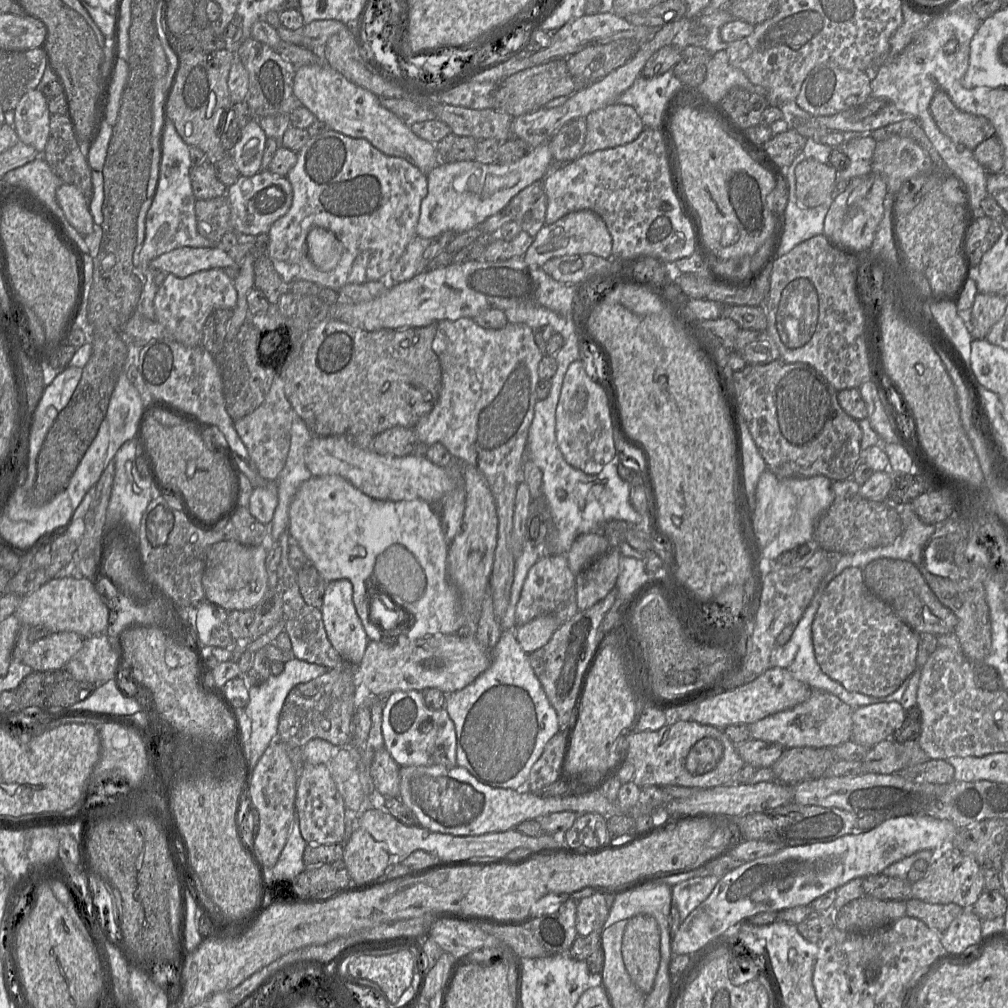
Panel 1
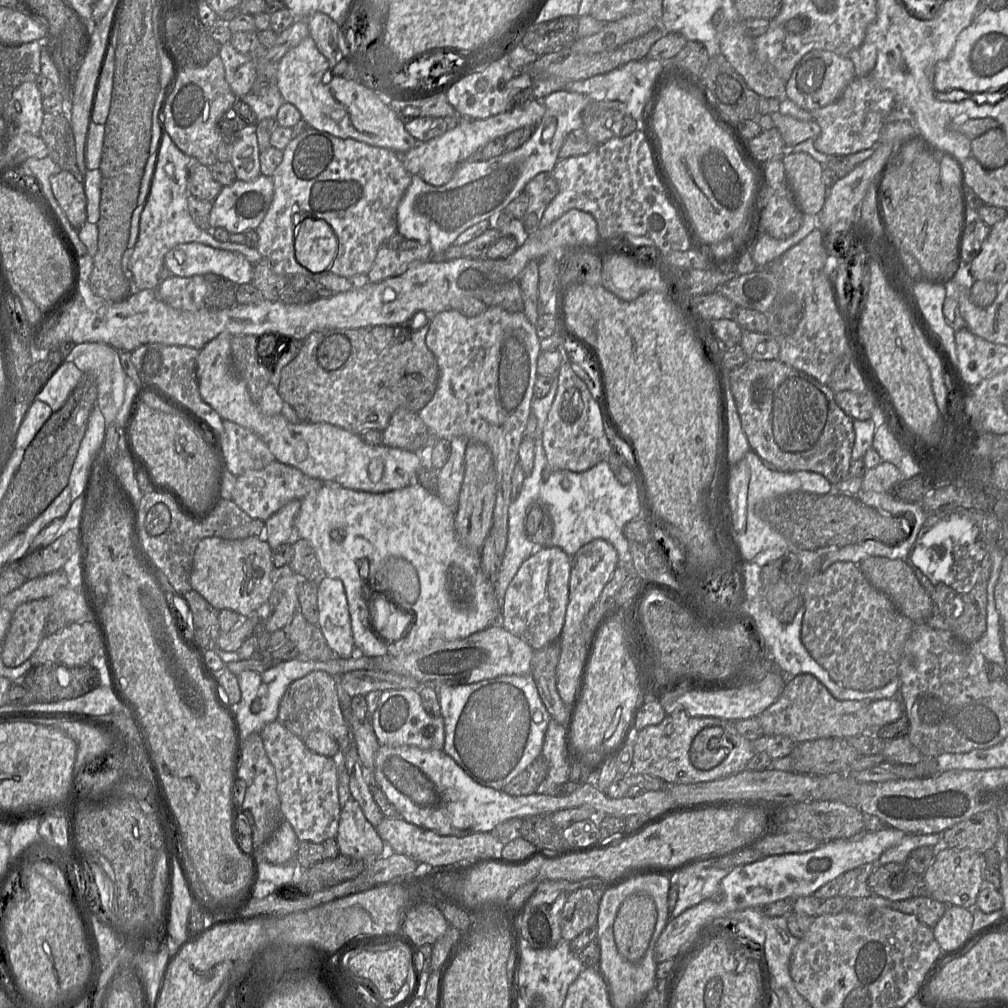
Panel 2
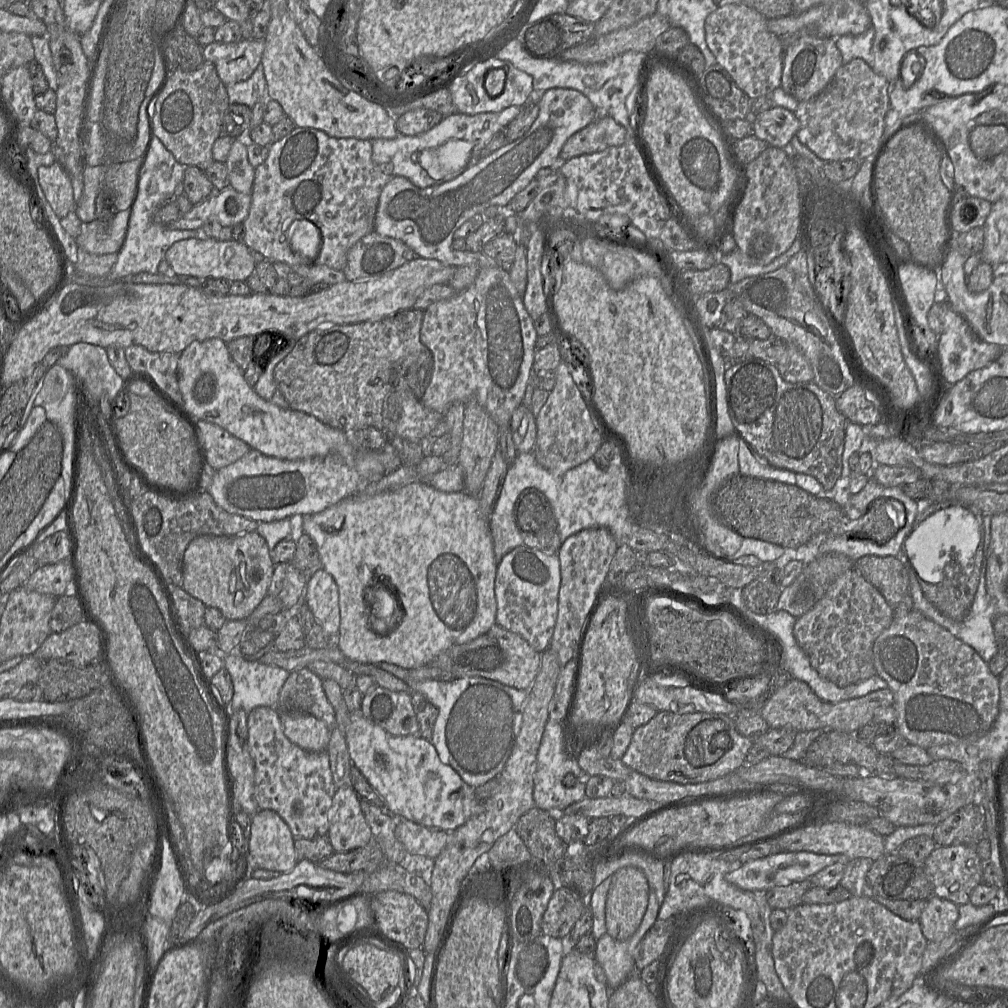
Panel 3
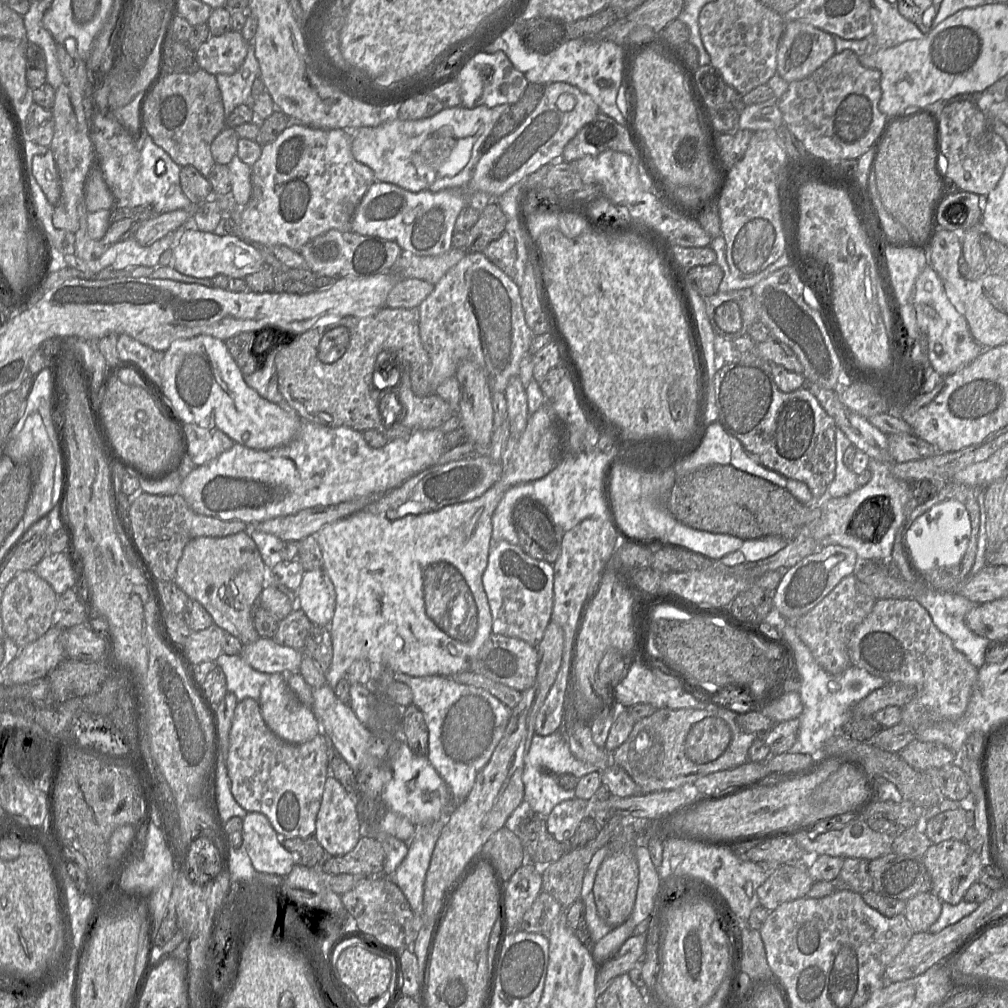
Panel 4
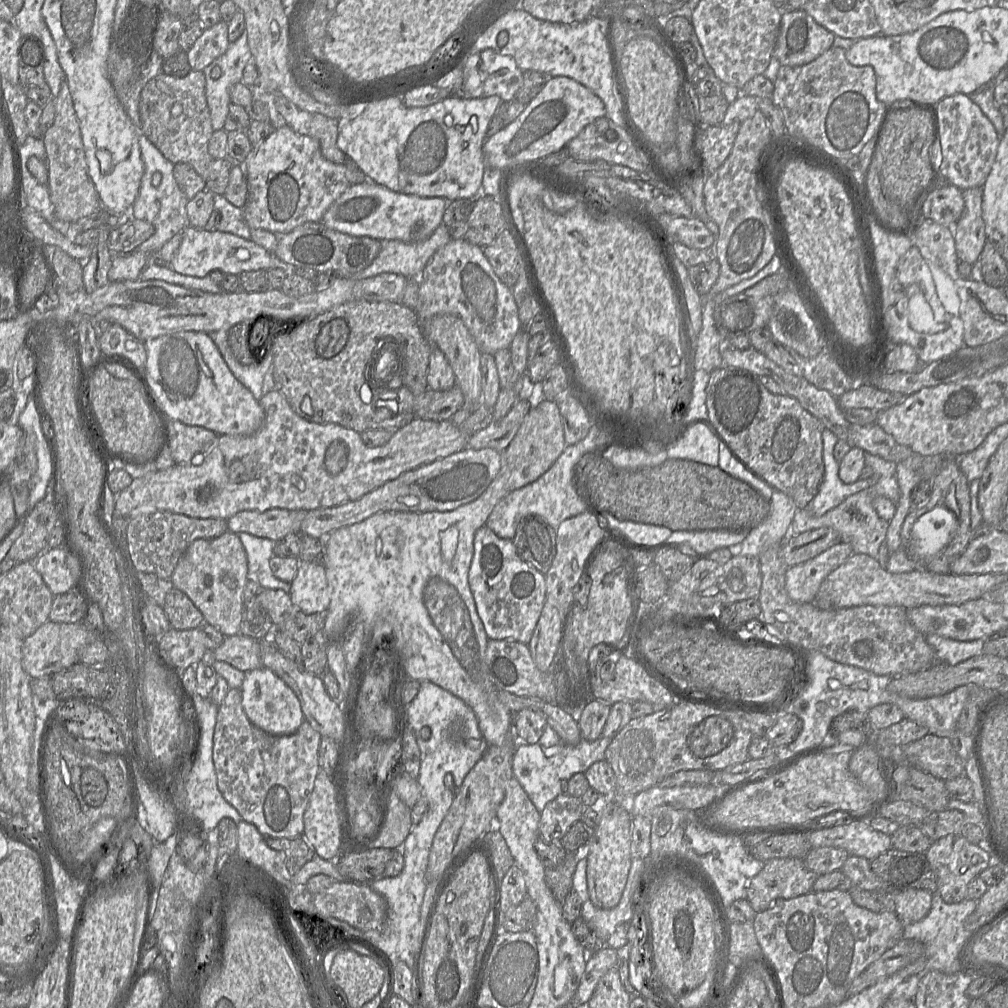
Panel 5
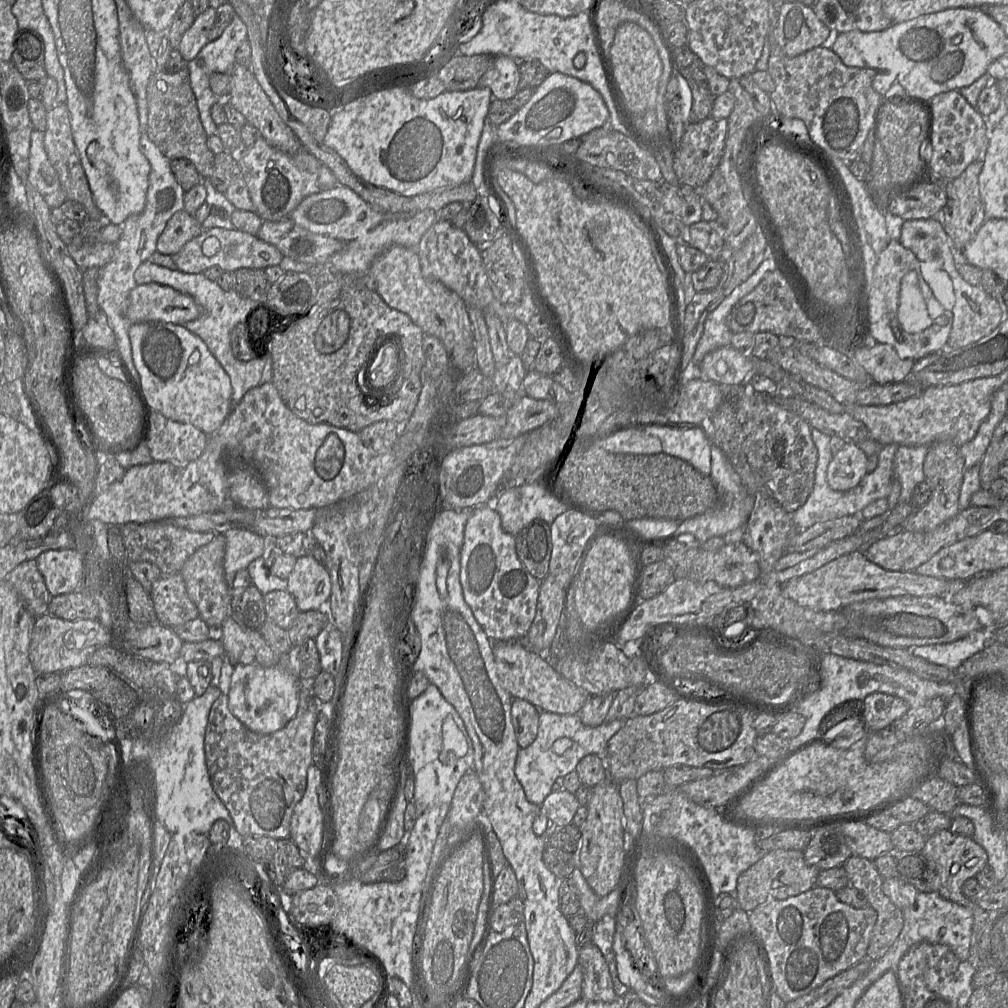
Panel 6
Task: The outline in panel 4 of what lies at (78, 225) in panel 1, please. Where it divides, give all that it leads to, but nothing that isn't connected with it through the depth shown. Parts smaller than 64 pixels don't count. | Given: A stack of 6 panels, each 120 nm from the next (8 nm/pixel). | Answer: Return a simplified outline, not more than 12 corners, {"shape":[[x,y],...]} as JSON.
{"shape":[[49,147],[33,157],[32,174],[50,204],[57,205],[61,184]]}

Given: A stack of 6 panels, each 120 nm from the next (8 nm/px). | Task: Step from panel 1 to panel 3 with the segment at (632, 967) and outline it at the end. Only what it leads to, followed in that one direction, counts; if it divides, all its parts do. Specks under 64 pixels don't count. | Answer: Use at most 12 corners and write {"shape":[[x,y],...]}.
{"shape":[[636,867],[612,877],[606,932],[624,941],[646,912],[649,885]]}

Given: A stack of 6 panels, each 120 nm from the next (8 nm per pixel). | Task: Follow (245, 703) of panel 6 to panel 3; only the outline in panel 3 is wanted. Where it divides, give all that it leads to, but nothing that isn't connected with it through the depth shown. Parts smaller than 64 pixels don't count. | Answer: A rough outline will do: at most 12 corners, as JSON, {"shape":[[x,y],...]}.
{"shape":[[280,712],[286,737],[327,751],[330,728],[313,715]]}

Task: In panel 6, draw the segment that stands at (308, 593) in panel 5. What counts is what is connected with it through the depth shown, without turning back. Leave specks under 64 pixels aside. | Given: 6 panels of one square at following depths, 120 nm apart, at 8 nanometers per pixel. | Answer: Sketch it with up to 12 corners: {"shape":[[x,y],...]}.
{"shape":[[298,557],[287,591],[300,612],[325,608],[330,574]]}

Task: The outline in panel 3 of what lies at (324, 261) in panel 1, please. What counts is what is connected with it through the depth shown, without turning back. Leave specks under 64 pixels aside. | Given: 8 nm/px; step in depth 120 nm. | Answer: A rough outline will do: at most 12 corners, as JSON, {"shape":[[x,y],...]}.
{"shape":[[296,220],[288,230],[291,249],[315,259],[321,249],[319,228]]}

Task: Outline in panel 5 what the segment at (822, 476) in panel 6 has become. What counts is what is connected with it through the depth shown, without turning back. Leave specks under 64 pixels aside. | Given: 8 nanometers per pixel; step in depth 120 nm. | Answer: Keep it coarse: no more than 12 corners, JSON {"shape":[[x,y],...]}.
{"shape":[[822,431],[824,477],[806,508],[821,516],[847,497],[875,484],[844,483],[833,449],[839,438]]}

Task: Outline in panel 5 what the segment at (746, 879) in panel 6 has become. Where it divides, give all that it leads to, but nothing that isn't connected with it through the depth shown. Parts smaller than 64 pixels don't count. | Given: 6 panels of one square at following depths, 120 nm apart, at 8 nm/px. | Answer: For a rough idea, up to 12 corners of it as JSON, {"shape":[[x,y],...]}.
{"shape":[[774,858],[751,879],[759,913],[778,898],[809,893],[817,877],[804,859]]}

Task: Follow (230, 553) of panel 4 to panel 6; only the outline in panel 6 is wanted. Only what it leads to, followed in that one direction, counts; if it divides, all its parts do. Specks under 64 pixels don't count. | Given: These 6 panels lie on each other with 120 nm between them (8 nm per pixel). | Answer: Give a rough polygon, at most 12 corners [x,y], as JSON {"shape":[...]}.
{"shape":[[224,534],[179,570],[199,617],[218,629],[231,611]]}

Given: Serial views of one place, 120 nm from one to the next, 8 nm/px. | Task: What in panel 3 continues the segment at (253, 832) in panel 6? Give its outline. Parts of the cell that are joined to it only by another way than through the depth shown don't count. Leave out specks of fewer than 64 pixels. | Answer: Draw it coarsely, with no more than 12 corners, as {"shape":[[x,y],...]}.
{"shape":[[248,712],[258,808],[295,839],[327,835],[336,793],[327,751],[284,734]]}

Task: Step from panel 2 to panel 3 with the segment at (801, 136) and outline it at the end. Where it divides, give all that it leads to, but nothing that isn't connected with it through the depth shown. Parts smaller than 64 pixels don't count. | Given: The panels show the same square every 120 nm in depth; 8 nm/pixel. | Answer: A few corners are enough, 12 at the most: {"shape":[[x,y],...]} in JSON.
{"shape":[[773,106],[756,115],[753,135],[788,148],[801,124],[794,112]]}

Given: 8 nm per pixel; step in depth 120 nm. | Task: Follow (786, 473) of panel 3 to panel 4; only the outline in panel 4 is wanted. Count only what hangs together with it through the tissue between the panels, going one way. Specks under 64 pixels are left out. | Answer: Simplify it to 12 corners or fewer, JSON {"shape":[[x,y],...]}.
{"shape":[[734,437],[730,440],[731,466],[786,487],[805,503],[787,478],[764,467]]}

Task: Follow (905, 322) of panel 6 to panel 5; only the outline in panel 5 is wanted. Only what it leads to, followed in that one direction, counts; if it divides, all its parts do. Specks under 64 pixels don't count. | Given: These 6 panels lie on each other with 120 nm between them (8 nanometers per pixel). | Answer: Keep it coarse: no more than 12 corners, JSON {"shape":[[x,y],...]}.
{"shape":[[916,284],[906,288],[910,327],[919,333],[947,328],[938,323]]}

